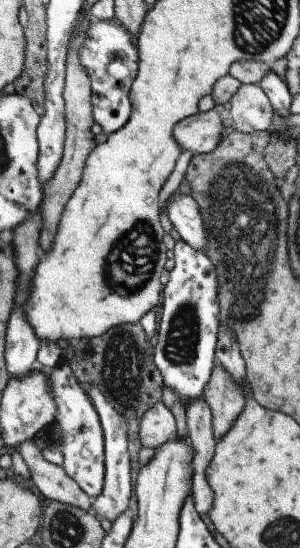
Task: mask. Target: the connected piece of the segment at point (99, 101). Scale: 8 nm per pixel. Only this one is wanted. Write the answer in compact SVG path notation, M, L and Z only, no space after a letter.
M92 19L78 53L78 62L88 75L92 120L102 128L104 134L113 134L130 115L129 92L137 73L134 41L116 19L108 22Z

